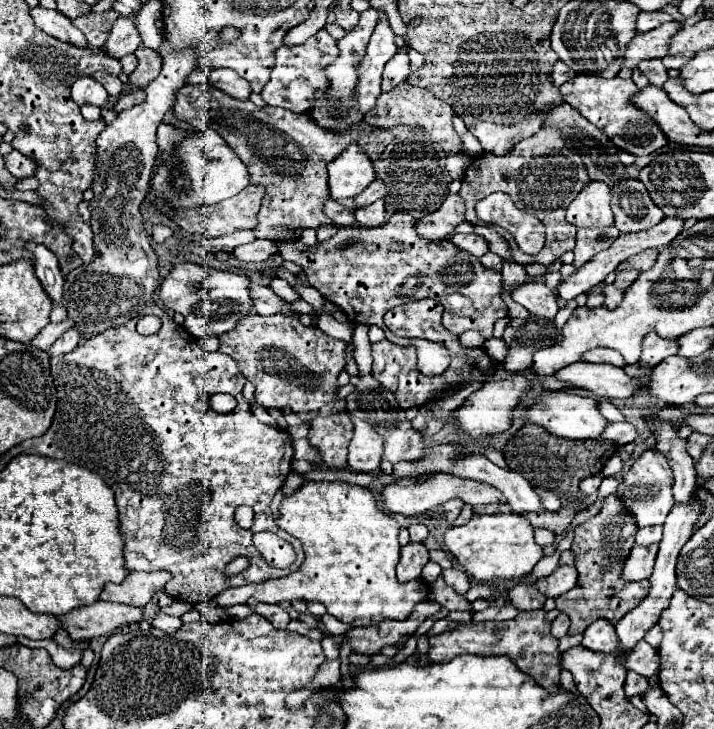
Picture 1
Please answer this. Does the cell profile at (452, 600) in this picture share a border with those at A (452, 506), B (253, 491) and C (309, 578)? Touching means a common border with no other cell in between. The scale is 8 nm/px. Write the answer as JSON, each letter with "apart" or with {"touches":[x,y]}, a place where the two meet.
{"A":"apart","B":"apart","C":{"touches":[429,591]}}

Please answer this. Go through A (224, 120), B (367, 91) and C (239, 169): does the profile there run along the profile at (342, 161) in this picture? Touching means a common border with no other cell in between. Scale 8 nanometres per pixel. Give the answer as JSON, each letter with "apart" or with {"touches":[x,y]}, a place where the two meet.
{"A":{"touches":[333,159]},"B":"apart","C":"apart"}

